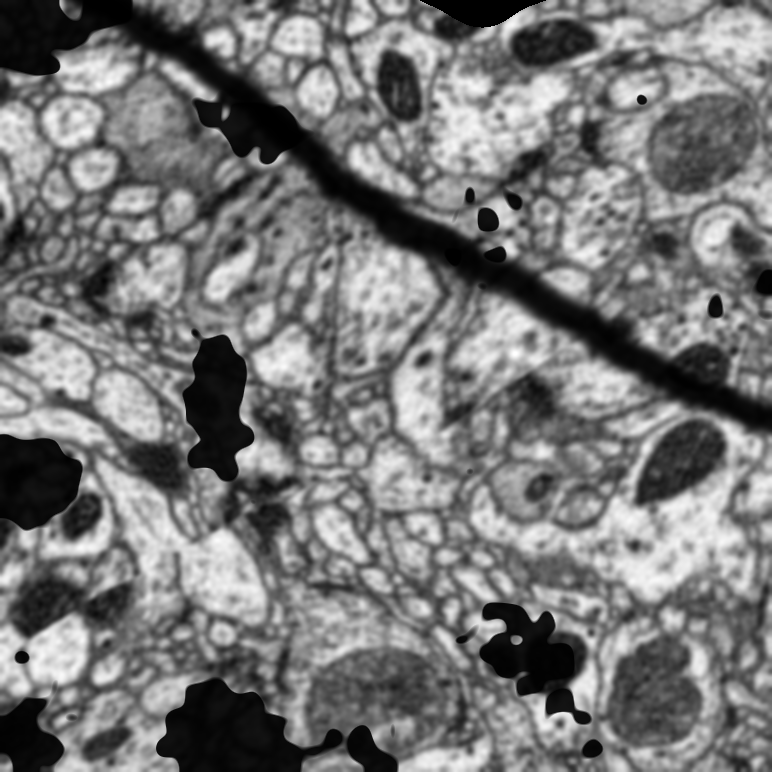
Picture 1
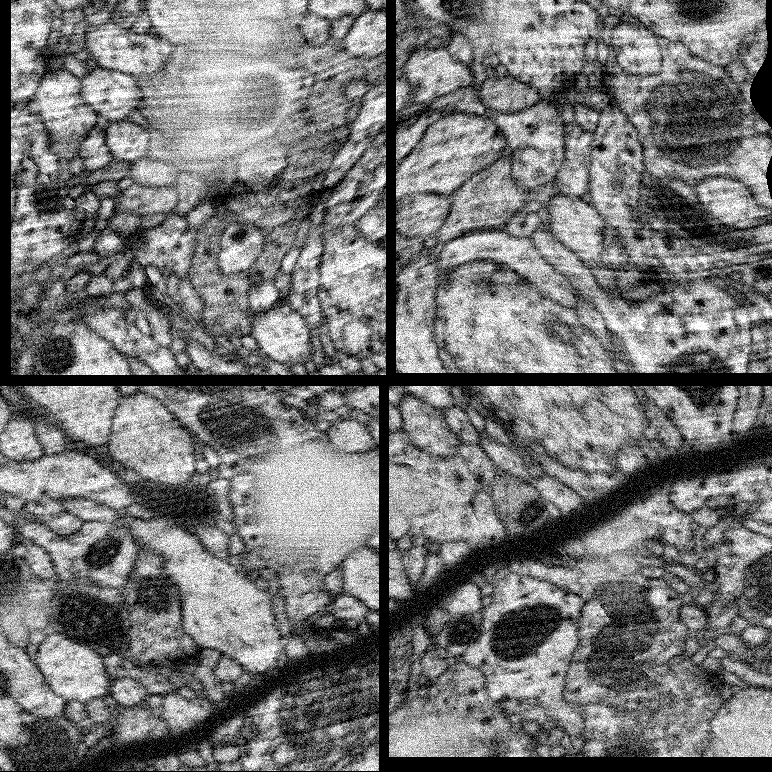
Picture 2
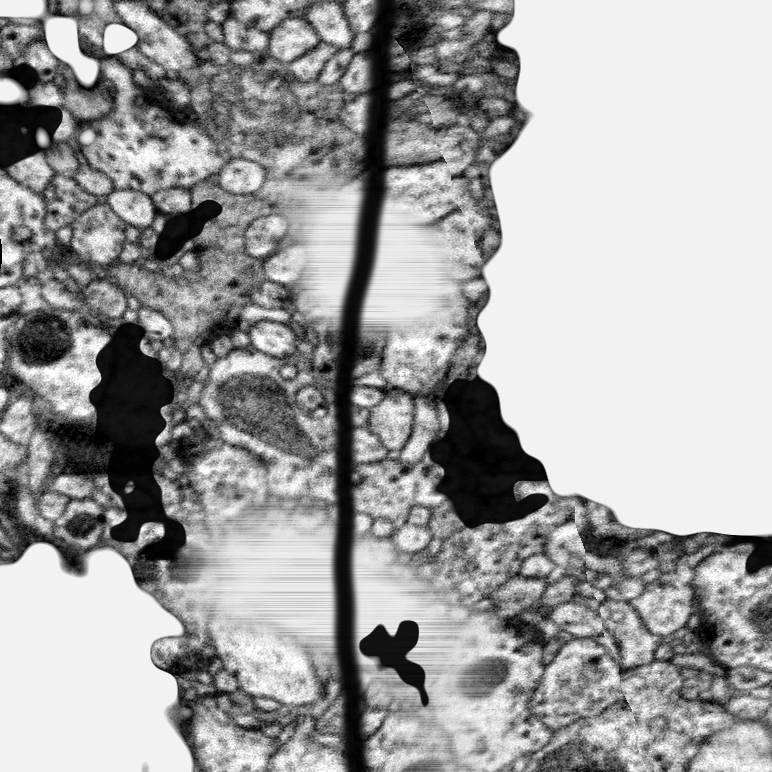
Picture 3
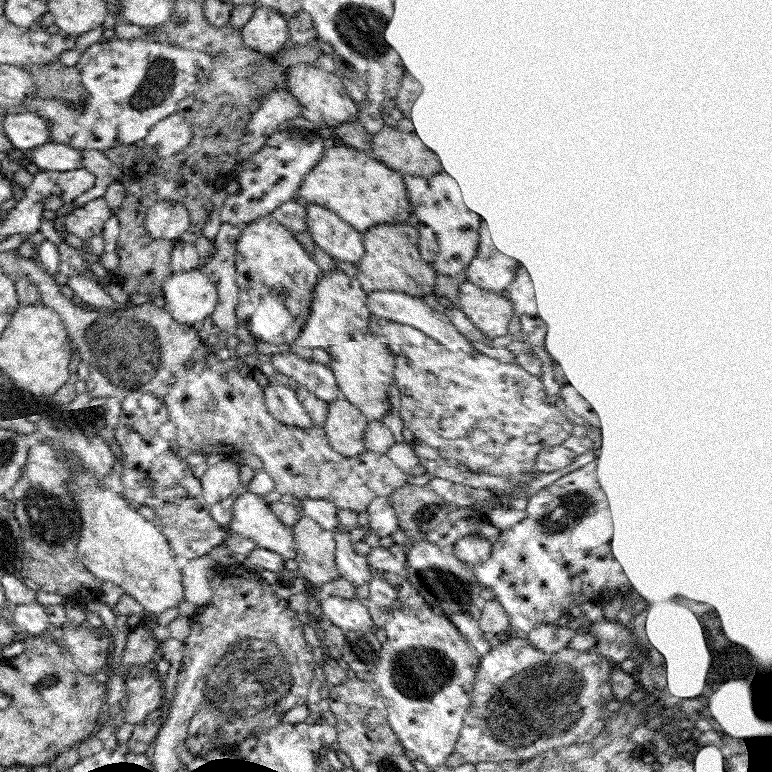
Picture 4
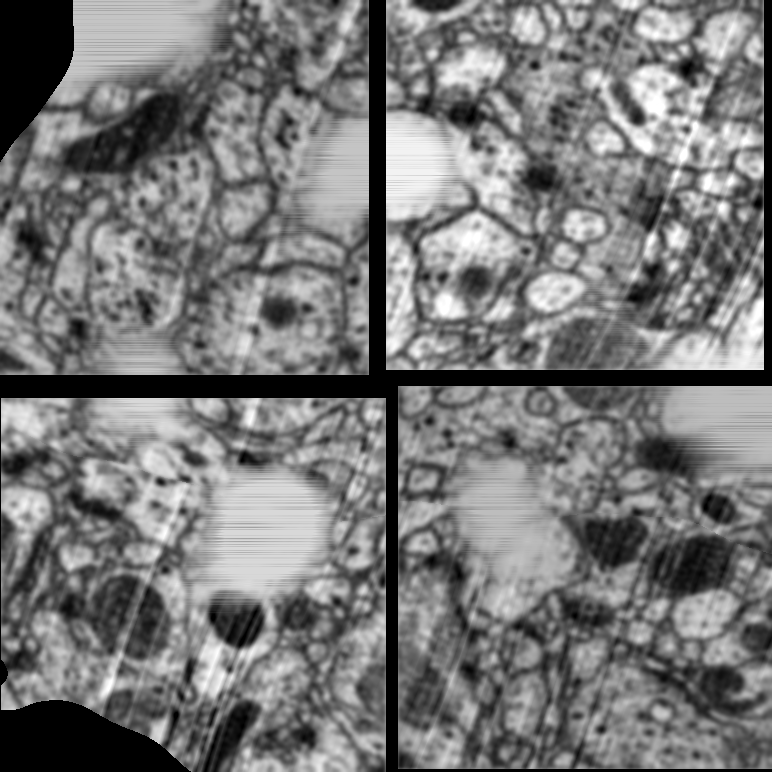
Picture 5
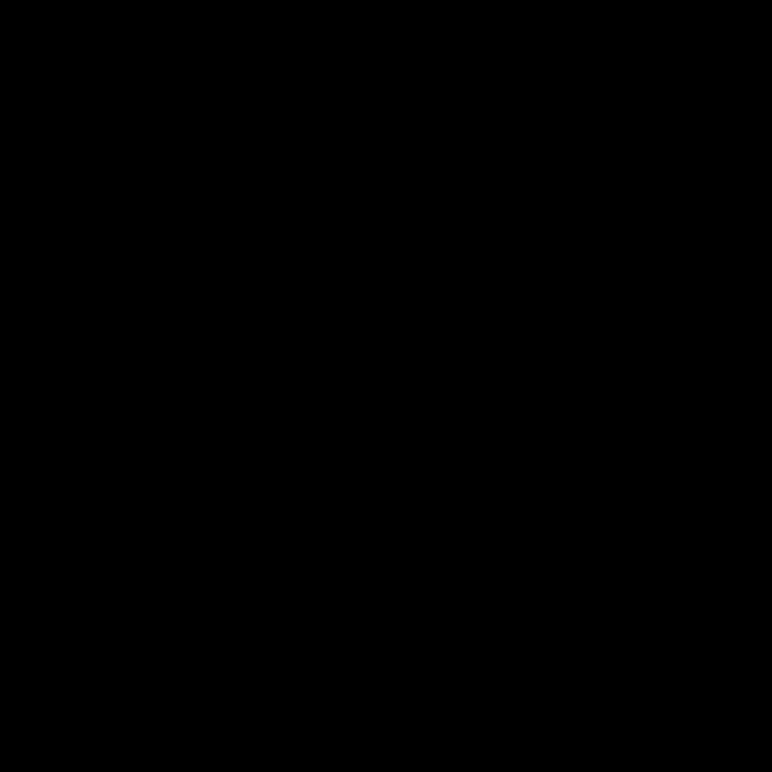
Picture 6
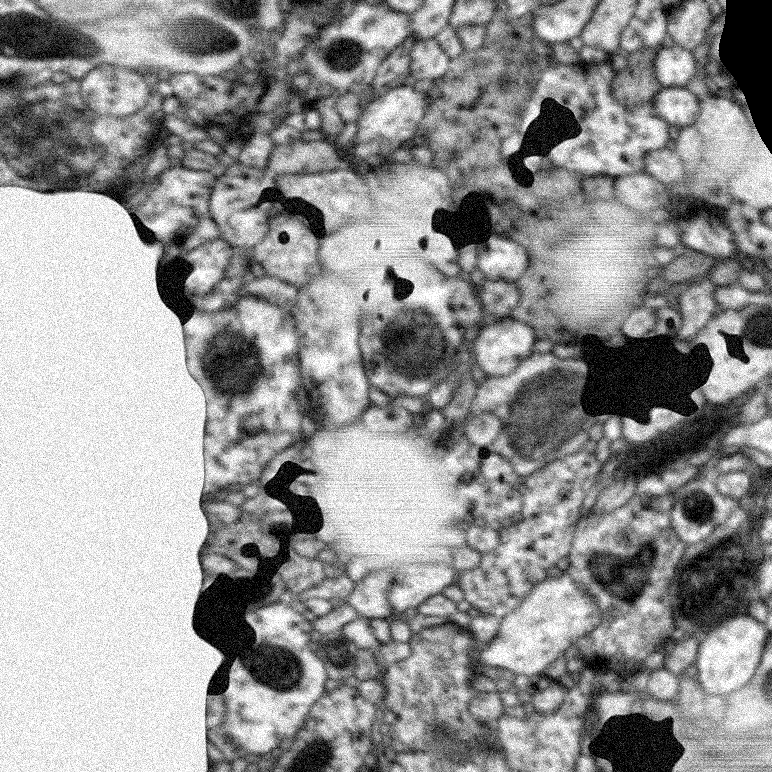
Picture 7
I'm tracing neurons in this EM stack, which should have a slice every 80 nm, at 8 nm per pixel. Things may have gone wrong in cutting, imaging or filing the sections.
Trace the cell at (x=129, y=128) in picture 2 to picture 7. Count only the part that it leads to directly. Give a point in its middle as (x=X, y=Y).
(x=666, y=167)

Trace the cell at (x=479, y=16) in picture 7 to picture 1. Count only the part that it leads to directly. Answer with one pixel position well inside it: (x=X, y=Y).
(x=305, y=36)

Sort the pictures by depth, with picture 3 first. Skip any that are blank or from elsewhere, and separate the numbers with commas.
3, 7, 5, 4, 2, 1

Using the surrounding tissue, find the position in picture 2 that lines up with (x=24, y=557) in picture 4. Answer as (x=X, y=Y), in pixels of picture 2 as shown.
(x=126, y=634)

